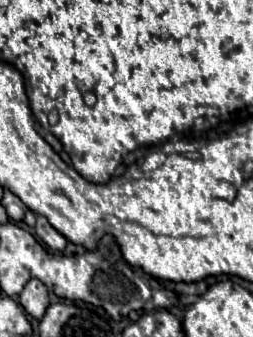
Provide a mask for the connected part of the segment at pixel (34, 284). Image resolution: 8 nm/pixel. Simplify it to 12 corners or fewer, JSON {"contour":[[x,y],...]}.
{"contour":[[31,279],[19,301],[31,317],[41,319],[49,305],[47,287]]}

